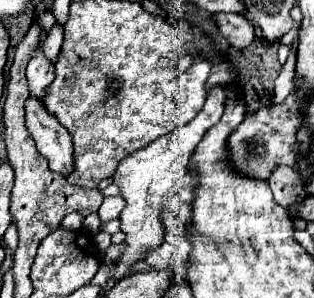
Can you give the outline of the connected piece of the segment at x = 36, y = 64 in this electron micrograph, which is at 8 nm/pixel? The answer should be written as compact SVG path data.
M37 49L33 59L27 65L27 81L29 81L29 93L35 99L43 99L47 87L55 79L55 65L45 59L43 49Z

